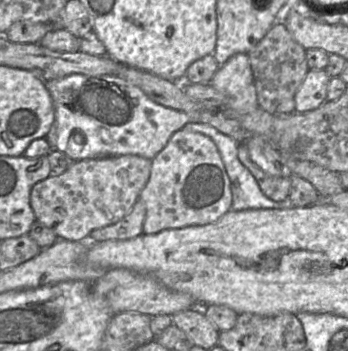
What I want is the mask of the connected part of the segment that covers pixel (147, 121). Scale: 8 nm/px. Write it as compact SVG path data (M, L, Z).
M75 73L45 83L55 110L55 119L46 139L53 149L66 154L72 162L126 154L152 160L167 145L170 137L190 122L210 125L233 138L238 144L245 143L250 136L236 119L223 111L188 114L165 107L151 100L139 87L115 75L88 76Z

